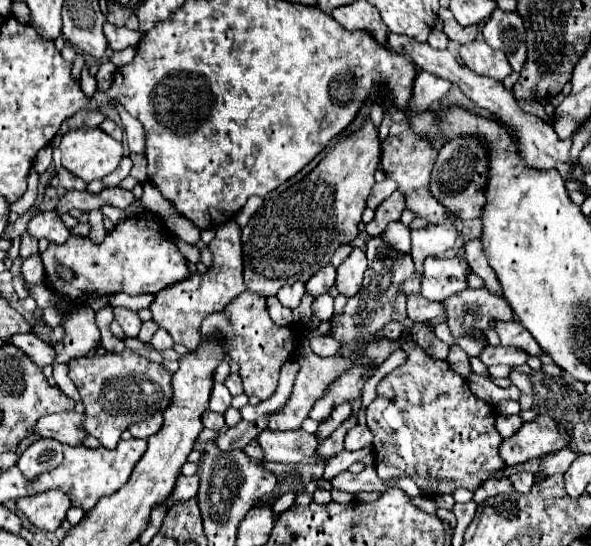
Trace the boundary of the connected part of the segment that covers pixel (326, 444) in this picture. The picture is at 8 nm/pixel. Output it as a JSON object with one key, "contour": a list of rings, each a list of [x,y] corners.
{"contour":[[[352,417],[352,419],[346,419],[344,423],[342,423],[342,427],[338,427],[326,441],[322,441],[320,443],[320,447],[318,447],[318,457],[324,457],[324,459],[330,459],[332,455],[336,455],[336,453],[340,453],[342,449],[344,449],[344,445],[342,445],[342,441],[344,441],[344,435],[346,435],[346,431],[350,429],[350,427],[354,427],[356,425],[356,417]]]}

